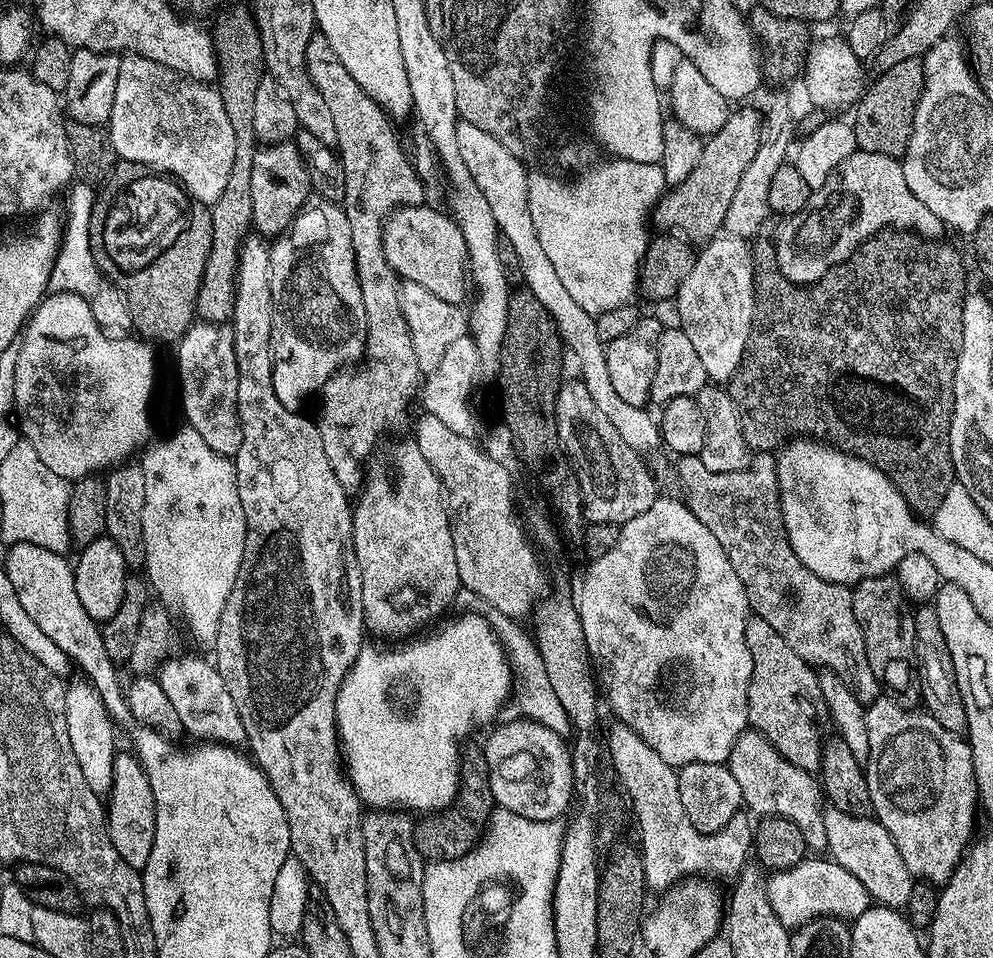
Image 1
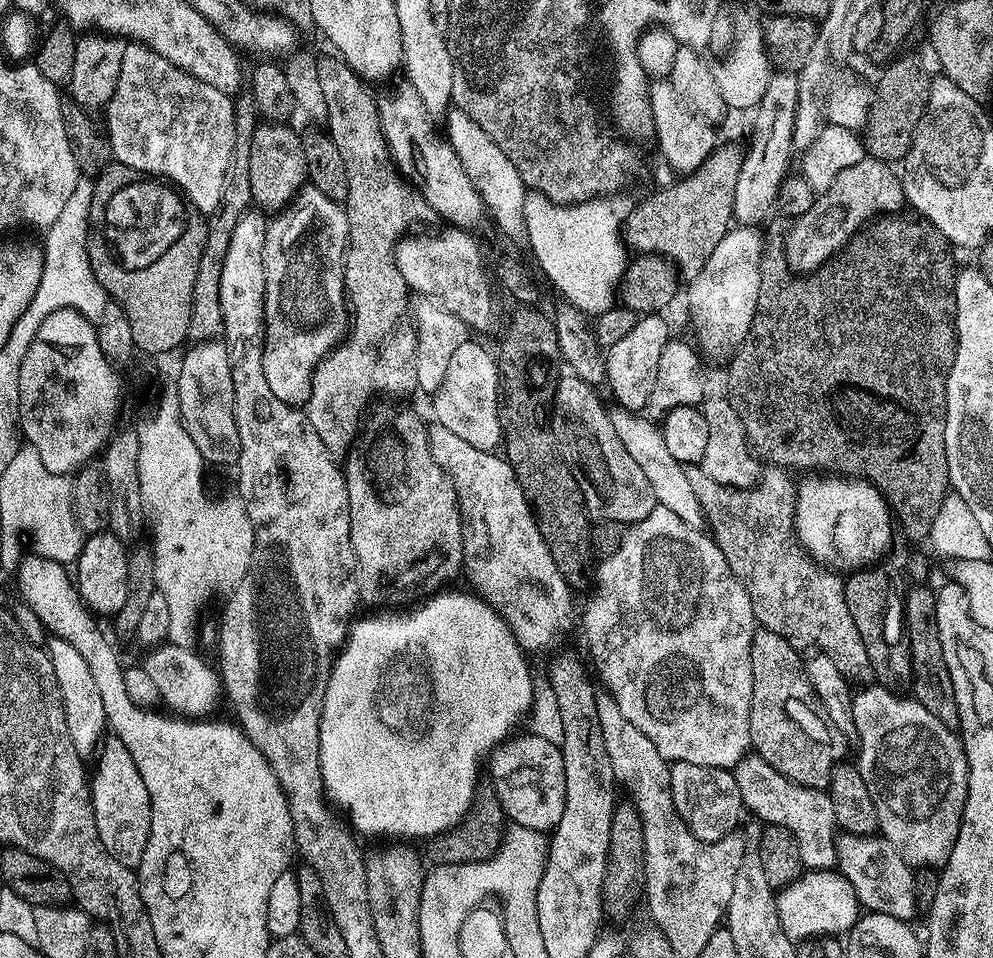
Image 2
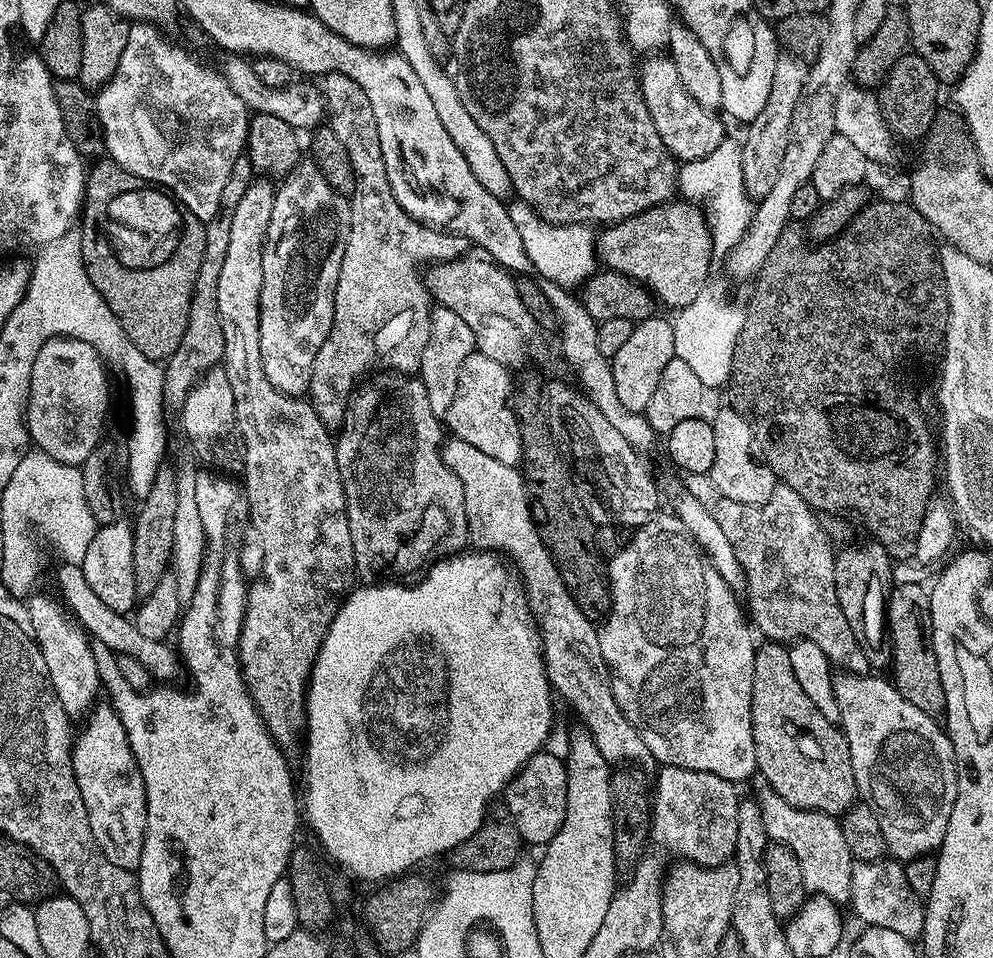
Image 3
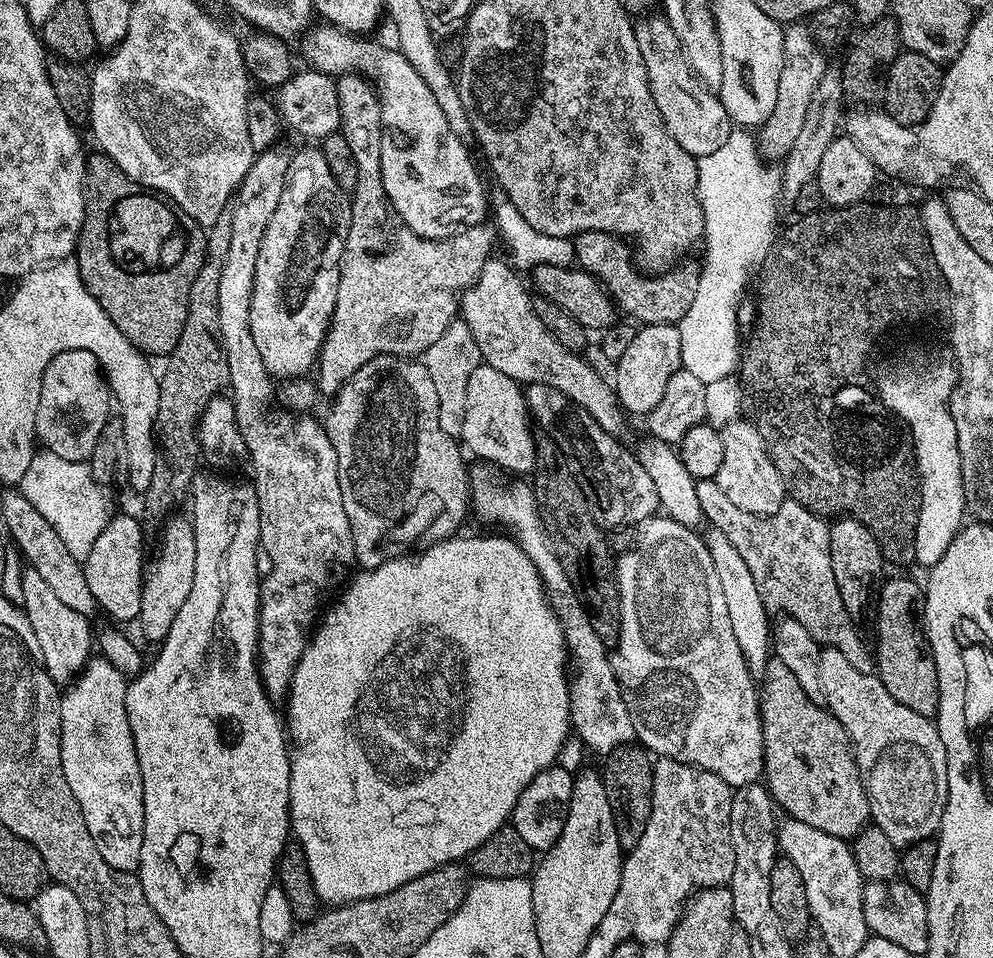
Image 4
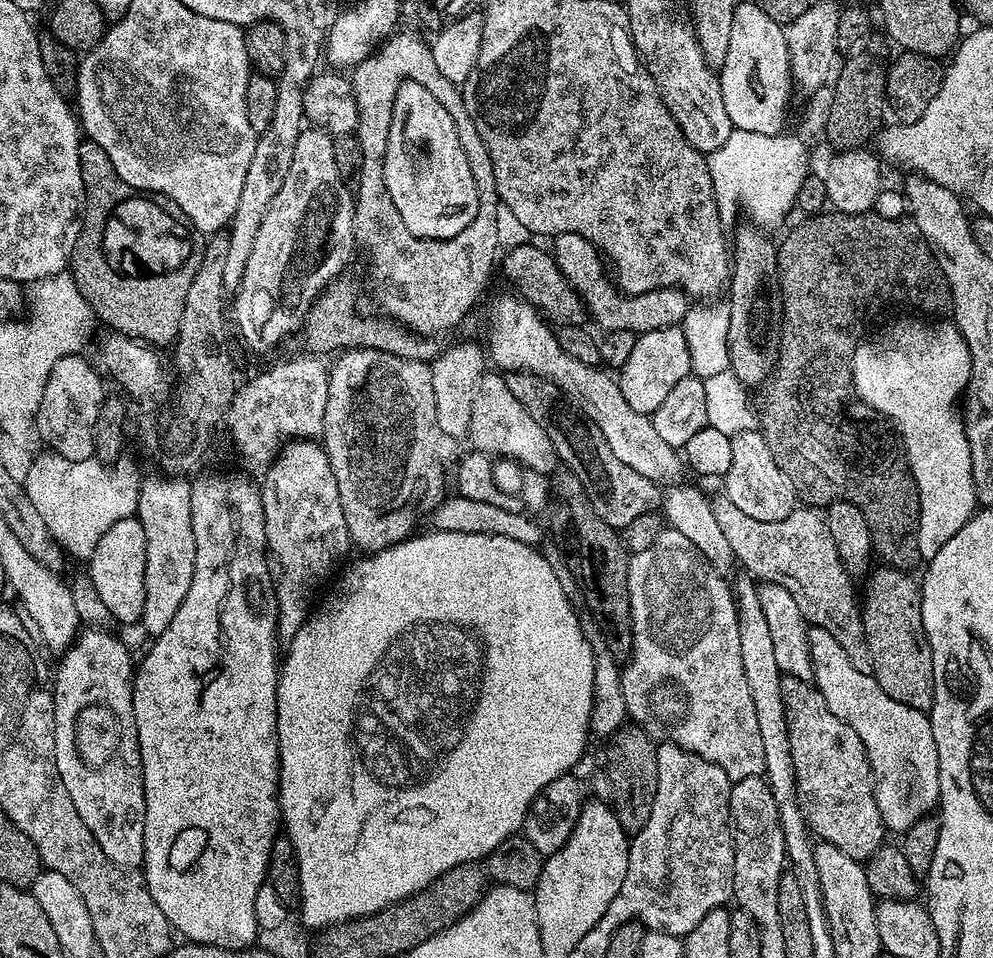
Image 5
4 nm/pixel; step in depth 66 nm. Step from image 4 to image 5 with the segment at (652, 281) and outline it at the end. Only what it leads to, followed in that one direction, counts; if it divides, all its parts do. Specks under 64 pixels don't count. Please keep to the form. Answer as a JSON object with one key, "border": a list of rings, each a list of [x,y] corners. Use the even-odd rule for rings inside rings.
{"border":[[[558,234],[551,241],[550,251],[555,257],[556,265],[570,284],[576,287],[580,299],[584,301],[587,311],[596,319],[596,324],[604,332],[630,330],[637,334],[650,330],[675,328],[683,325],[690,307],[690,300],[679,288],[659,288],[646,294],[625,296],[614,287],[613,281],[604,277],[606,264],[600,249],[590,243],[582,234]]]}

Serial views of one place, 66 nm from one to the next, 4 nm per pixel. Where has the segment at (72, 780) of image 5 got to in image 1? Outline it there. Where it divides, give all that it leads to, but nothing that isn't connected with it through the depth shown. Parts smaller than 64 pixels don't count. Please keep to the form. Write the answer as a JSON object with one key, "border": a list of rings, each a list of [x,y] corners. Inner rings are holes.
{"border":[[[121,751],[114,762],[112,791],[106,800],[106,823],[114,850],[131,868],[143,870],[154,846],[156,803],[144,767],[131,751]]]}

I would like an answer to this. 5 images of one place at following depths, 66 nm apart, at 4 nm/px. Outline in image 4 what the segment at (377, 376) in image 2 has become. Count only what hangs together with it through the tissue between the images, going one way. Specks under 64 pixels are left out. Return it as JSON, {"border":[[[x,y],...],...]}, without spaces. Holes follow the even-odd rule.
{"border":[[[341,74],[335,77],[335,81],[340,111],[339,132],[346,138],[354,154],[354,162],[358,162],[358,182],[350,194],[352,221],[340,259],[334,314],[314,368],[315,386],[319,395],[327,398],[335,397],[350,374],[375,356],[416,358],[436,342],[442,336],[442,330],[457,319],[464,289],[471,288],[480,279],[482,266],[493,255],[492,236],[494,240],[493,229],[487,223],[455,232],[443,240],[425,240],[423,236],[414,234],[414,230],[410,230],[410,226],[406,226],[394,210],[382,182],[380,97],[376,95],[373,85],[359,74]]]}

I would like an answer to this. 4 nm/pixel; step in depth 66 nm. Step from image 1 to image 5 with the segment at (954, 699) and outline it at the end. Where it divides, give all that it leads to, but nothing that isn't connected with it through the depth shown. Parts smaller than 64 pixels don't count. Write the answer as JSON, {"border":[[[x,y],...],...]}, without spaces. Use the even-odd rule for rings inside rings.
{"border":[[[880,566],[874,572],[867,577],[860,610],[866,646],[870,646],[871,674],[894,702],[927,713],[934,698],[934,674],[932,651],[922,626],[924,603],[920,597],[920,584],[912,581],[907,571],[898,568]]]}

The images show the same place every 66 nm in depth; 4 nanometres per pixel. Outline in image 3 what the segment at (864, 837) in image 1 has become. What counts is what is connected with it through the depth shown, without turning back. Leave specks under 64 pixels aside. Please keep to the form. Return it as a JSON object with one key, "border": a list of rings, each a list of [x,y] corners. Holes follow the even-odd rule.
{"border":[[[892,858],[861,860],[852,866],[852,894],[850,905],[861,925],[886,928],[902,934],[902,938],[916,942],[924,934],[925,901],[910,890],[904,864]]]}

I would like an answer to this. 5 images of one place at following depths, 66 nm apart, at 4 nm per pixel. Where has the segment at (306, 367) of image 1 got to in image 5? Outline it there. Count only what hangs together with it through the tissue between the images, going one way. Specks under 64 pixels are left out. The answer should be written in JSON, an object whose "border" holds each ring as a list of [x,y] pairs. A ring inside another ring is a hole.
{"border":[[[308,126],[298,138],[298,147],[290,162],[290,174],[282,182],[282,190],[274,194],[266,218],[262,218],[262,227],[258,229],[258,238],[254,238],[254,250],[246,258],[246,270],[242,282],[235,289],[236,302],[230,312],[236,315],[236,328],[240,336],[256,352],[264,352],[275,344],[280,344],[288,335],[299,333],[304,327],[304,319],[312,308],[312,303],[321,292],[341,275],[348,255],[354,249],[354,218],[356,205],[353,193],[347,188],[345,177],[340,175],[338,162],[334,162],[333,137],[323,128]]]}

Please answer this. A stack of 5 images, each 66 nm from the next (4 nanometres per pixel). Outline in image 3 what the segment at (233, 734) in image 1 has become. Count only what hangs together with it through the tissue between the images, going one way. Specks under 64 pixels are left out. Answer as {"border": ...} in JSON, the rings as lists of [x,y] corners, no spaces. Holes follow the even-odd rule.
{"border":[[[61,563],[59,567],[56,574],[59,597],[76,623],[88,633],[95,643],[97,640],[97,645],[108,648],[114,653],[136,658],[145,666],[153,681],[175,681],[172,679],[175,678],[176,671],[181,671],[182,661],[177,649],[173,645],[171,648],[171,643],[154,638],[145,638],[144,635],[138,634],[135,619],[129,618],[125,613],[110,610],[106,606],[106,602],[99,601],[98,594],[94,594],[94,590],[90,590],[90,586],[87,585],[81,565]]]}

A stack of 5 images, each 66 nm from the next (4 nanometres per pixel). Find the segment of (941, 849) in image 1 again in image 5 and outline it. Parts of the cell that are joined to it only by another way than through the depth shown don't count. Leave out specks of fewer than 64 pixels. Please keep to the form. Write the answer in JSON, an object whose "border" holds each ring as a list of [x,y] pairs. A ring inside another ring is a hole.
{"border":[[[809,627],[808,645],[812,659],[812,680],[814,687],[826,698],[826,706],[830,706],[830,714],[838,714],[855,730],[858,738],[862,738],[864,748],[868,751],[868,761],[872,771],[872,789],[874,802],[878,802],[878,814],[882,814],[882,822],[889,833],[902,834],[914,822],[929,815],[940,802],[940,771],[938,770],[938,750],[934,746],[934,730],[931,719],[925,713],[914,710],[910,706],[902,706],[902,702],[894,702],[882,686],[873,678],[871,672],[858,670],[846,658],[846,650],[838,646],[834,634],[821,628]]]}

